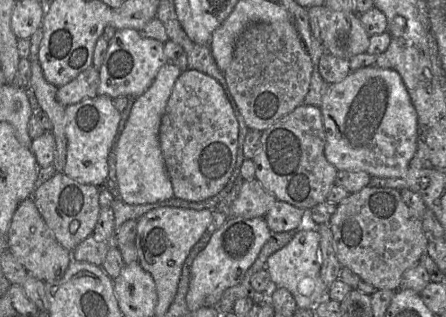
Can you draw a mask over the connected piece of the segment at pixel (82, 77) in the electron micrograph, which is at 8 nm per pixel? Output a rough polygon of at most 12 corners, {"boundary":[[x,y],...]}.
{"boundary":[[90,66],[58,87],[57,98],[69,106],[95,97],[99,70]]}

